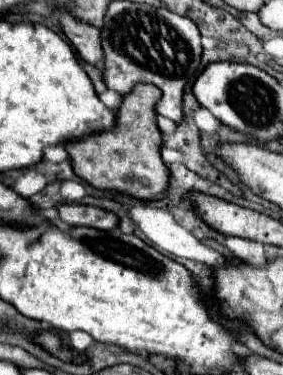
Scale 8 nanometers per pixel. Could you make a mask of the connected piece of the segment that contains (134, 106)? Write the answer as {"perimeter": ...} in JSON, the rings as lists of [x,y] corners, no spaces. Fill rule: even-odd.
{"perimeter":[[[137,85],[123,97],[123,105],[117,113],[117,125],[113,131],[95,133],[81,141],[65,143],[71,155],[73,171],[77,177],[101,191],[125,193],[141,201],[155,201],[169,191],[171,171],[161,159],[163,135],[155,121],[155,103],[161,99],[161,89],[153,85]]]}

